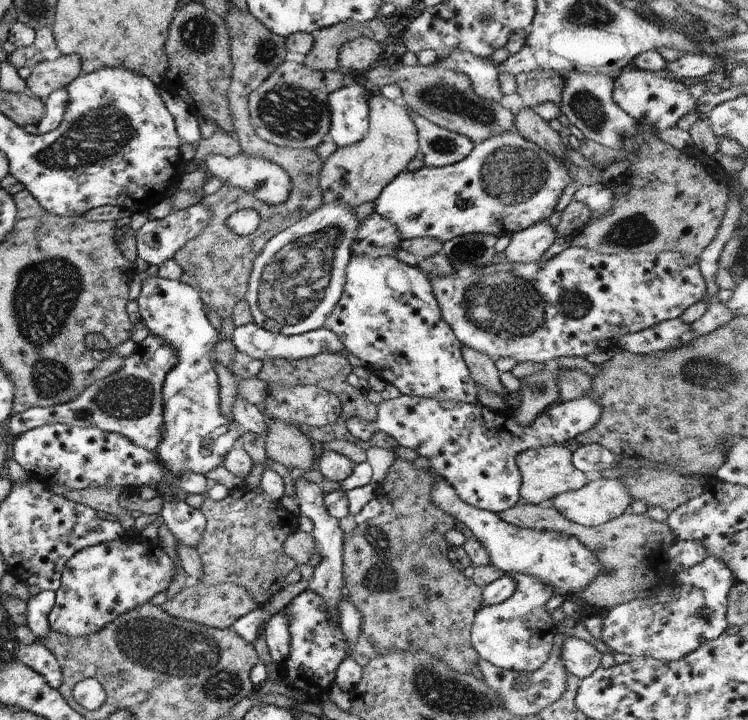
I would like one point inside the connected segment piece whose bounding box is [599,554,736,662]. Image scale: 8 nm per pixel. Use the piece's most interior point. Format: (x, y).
(692, 608)

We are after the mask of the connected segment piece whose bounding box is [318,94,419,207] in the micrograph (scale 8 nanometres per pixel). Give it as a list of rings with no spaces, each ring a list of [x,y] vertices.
[[[380,94],[367,99],[368,128],[361,140],[351,146],[336,148],[322,163],[318,172],[318,185],[322,202],[341,202],[356,207],[373,202],[384,186],[399,172],[406,170],[411,158],[418,154],[417,129],[402,102],[387,100]]]

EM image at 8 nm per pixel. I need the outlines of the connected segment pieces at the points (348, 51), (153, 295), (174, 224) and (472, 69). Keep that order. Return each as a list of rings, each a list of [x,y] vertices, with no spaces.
[[[356,37],[343,43],[338,52],[338,64],[342,71],[360,75],[367,70],[379,54],[387,54],[383,45],[367,37]]]
[[[138,275],[140,292],[136,298],[142,324],[167,344],[173,346],[177,364],[164,376],[161,400],[163,403],[163,430],[155,456],[171,476],[182,472],[205,474],[222,466],[225,454],[238,445],[241,428],[220,413],[219,386],[209,352],[217,339],[216,330],[209,324],[205,306],[198,292],[178,280],[156,276]]]
[[[200,202],[190,205],[182,210],[171,211],[167,216],[160,219],[149,220],[140,226],[134,235],[136,256],[139,256],[147,264],[163,264],[163,262],[173,259],[176,250],[179,250],[193,236],[199,234],[203,226],[207,226],[213,220],[209,208],[205,208]]]
[[[454,50],[438,64],[443,68],[463,72],[469,78],[475,96],[499,104],[503,94],[497,82],[497,72],[489,58],[473,56],[469,51]]]

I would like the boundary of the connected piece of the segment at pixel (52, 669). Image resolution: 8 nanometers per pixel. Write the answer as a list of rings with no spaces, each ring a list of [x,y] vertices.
[[[16,643],[15,655],[27,668],[31,668],[33,672],[42,676],[49,688],[58,690],[63,682],[59,664],[55,656],[41,643],[27,644],[27,646]]]

